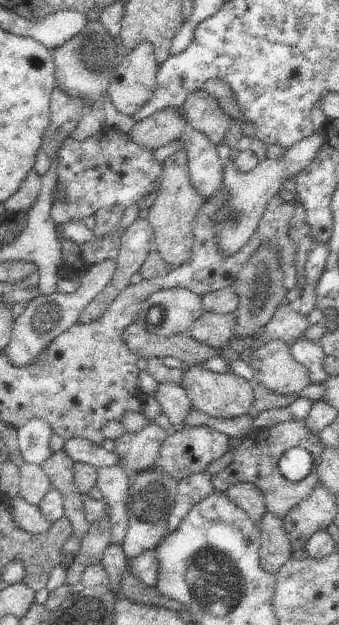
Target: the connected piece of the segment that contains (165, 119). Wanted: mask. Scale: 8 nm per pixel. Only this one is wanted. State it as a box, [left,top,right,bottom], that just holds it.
[129,106,186,151]

